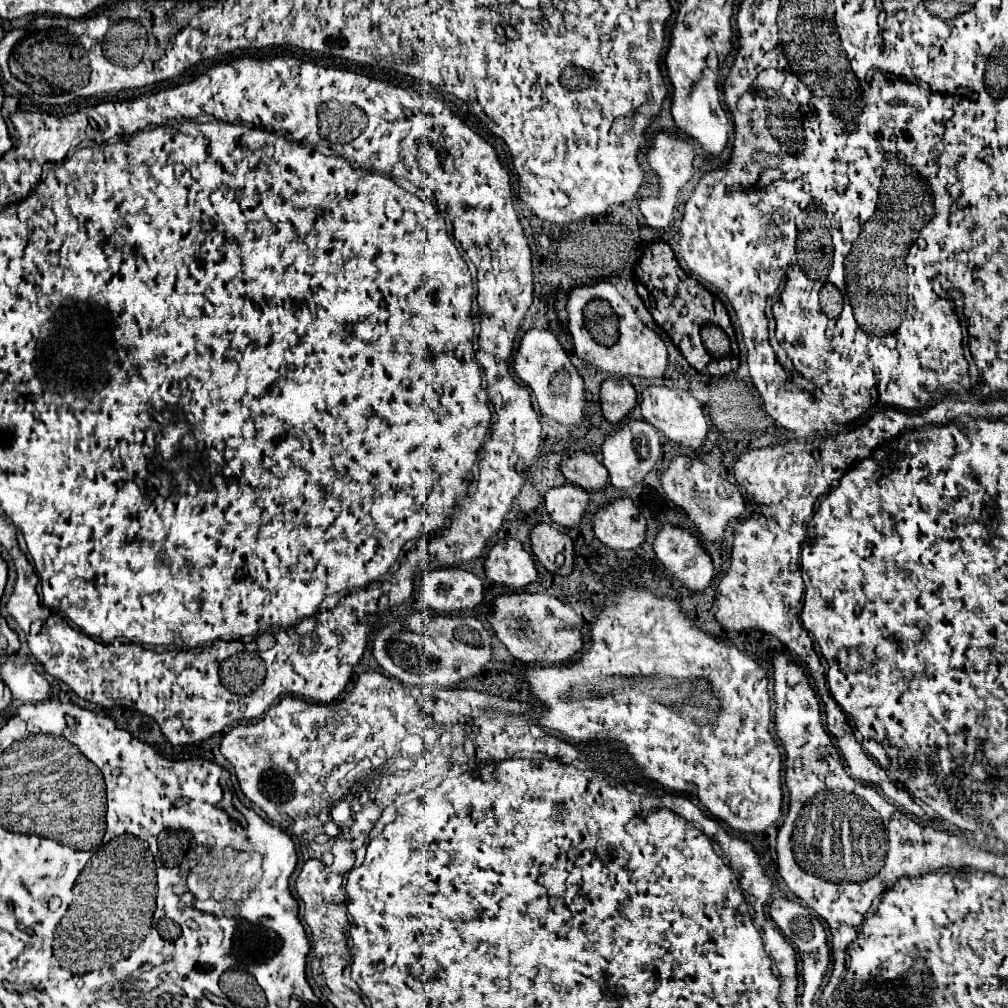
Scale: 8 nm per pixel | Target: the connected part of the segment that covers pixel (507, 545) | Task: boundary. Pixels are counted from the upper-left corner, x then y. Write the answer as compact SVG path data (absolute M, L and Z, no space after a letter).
M512 537L490 547L484 559L484 571L490 581L512 589L522 589L536 581L536 567L530 553L526 553L522 543Z

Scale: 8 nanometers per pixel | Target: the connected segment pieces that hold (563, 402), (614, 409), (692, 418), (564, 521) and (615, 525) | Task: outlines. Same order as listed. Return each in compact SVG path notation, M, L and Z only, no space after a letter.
M528 329L520 339L518 351L514 355L514 371L516 375L530 387L540 407L540 413L566 425L576 427L586 419L586 399L584 399L584 379L570 363L568 355L560 347L558 339L550 331Z
M610 377L600 385L602 415L610 423L616 425L624 421L634 405L636 405L636 391L626 377Z
M646 385L640 393L640 409L642 417L652 423L658 431L662 431L670 441L696 451L708 433L708 423L702 413L700 403L684 389L668 387L668 385Z
M564 483L544 495L544 505L556 525L574 527L586 513L588 493L574 483Z
M620 497L594 513L592 529L610 549L636 549L644 543L646 519L632 499Z

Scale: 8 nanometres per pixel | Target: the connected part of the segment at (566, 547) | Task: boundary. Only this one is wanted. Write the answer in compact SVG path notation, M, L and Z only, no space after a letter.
M538 523L530 531L532 553L540 563L558 575L568 575L574 563L574 545L572 539L548 523Z

